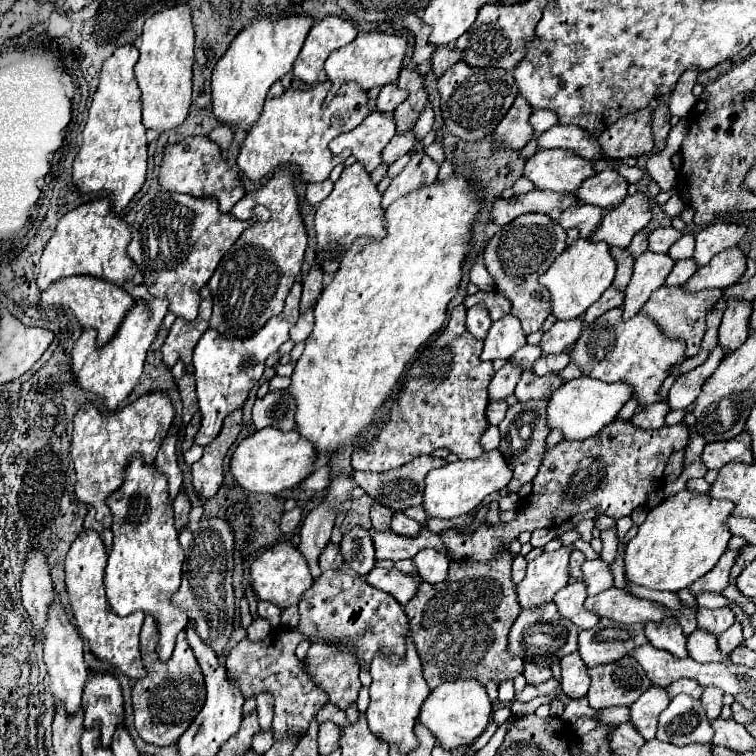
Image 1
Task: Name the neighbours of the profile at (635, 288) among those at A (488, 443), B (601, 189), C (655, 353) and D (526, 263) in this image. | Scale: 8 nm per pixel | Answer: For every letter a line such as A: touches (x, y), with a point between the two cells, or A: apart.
A: apart
B: apart
C: touches (628, 317)
D: apart

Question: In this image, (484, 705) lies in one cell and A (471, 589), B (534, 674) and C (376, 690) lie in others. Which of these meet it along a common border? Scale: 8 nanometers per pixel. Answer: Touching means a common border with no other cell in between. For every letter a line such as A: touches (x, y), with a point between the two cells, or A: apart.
A: touches (459, 680)
B: apart
C: touches (422, 704)

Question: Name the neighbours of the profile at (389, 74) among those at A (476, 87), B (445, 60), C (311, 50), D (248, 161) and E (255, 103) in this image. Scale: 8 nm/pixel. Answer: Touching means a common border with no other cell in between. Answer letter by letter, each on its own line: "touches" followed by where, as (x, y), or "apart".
A: apart
B: apart
C: touches (339, 48)
D: touches (342, 88)
E: apart

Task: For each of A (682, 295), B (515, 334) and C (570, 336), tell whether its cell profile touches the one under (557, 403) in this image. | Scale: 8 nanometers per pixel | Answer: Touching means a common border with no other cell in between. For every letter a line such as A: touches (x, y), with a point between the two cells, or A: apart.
A: apart
B: apart
C: apart

